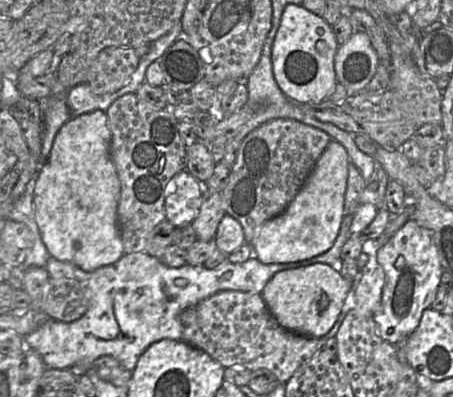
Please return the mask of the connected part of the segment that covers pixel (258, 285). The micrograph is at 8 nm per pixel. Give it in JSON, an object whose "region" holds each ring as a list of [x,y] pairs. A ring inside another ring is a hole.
{"region":[[[352,215],[343,217],[339,234],[328,251],[309,260],[291,263],[263,264],[251,256],[239,264],[226,259],[213,269],[191,265],[170,268],[143,251],[124,254],[113,264],[86,272],[69,262],[50,257],[46,264],[50,277],[78,280],[87,298],[87,311],[73,322],[50,318],[22,337],[27,348],[37,352],[47,368],[89,369],[97,358],[109,355],[117,359],[122,368],[132,372],[141,354],[154,342],[162,339],[182,340],[185,327],[179,320],[180,312],[189,306],[196,306],[213,294],[226,290],[261,294],[275,273],[317,263],[328,264],[339,272],[343,261],[341,250],[351,234],[351,223]]]}

